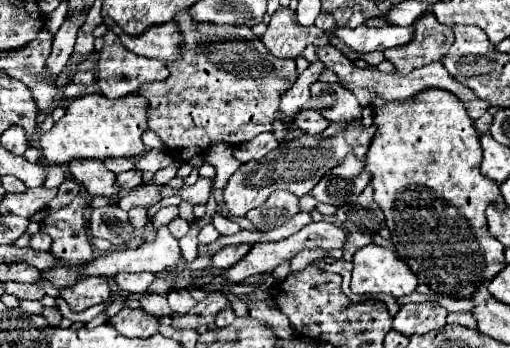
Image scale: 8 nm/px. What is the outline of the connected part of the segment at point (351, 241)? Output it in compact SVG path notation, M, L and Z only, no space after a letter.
M352 232L348 234L348 240L346 240L346 246L343 246L343 250L350 250L351 254L354 254L358 248L366 246L366 244L372 244L372 234L362 234L362 232Z

